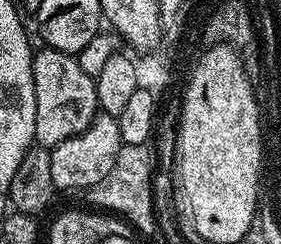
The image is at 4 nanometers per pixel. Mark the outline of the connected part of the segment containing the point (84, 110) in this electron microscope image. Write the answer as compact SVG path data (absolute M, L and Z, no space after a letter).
M40 47L32 54L34 99L36 100L36 141L51 147L88 129L96 117L96 78L82 71L73 54Z

